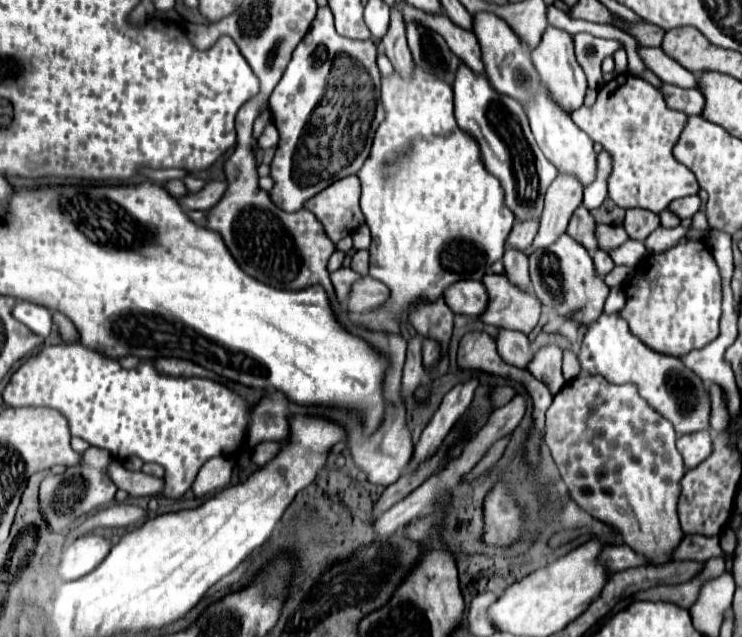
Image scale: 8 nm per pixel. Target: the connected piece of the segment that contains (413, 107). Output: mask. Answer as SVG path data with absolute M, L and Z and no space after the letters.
M413 66L413 72L409 78L403 78L397 70L391 76L381 76L381 102L385 108L385 120L381 122L381 126L377 128L377 136L373 138L373 148L371 148L371 156L367 158L367 162L363 164L363 168L357 172L359 180L361 180L361 210L365 214L367 226L371 228L371 268L369 268L369 276L375 280L381 280L383 284L389 286L391 296L389 300L377 308L375 312L363 314L359 318L361 324L365 324L371 330L389 330L389 332L399 332L399 320L401 320L401 308L409 308L411 304L415 304L419 298L427 298L427 300L437 300L439 296L443 296L443 292L459 280L481 280L485 276L485 272L491 268L493 262L497 262L503 256L503 248L505 248L505 240L513 228L515 216L511 214L511 210L505 206L505 190L501 186L501 182L487 172L483 158L481 158L481 150L477 140L463 132L453 116L453 90L447 82L439 82L439 78L435 78L435 74L427 74L425 70L419 70L417 66Z

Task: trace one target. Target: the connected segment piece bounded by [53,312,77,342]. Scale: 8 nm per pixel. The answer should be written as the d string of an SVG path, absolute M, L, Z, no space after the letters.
M55 312L55 314L53 314L53 320L55 320L55 324L59 326L59 332L61 332L63 340L71 342L71 340L75 340L75 338L77 338L77 330L75 330L75 326L73 326L73 322L71 322L69 318L65 318L63 314Z

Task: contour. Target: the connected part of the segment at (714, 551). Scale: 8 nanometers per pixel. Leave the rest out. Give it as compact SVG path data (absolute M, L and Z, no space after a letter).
M687 534L681 544L671 552L671 560L695 560L707 562L711 556L723 556L719 548L719 536Z

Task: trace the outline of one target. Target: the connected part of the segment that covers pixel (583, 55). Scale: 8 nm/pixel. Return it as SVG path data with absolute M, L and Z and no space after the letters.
M575 34L573 40L575 40L575 56L587 76L589 88L597 90L603 84L603 78L601 78L603 58L613 56L613 52L619 50L623 44L617 40L595 38L591 34Z

